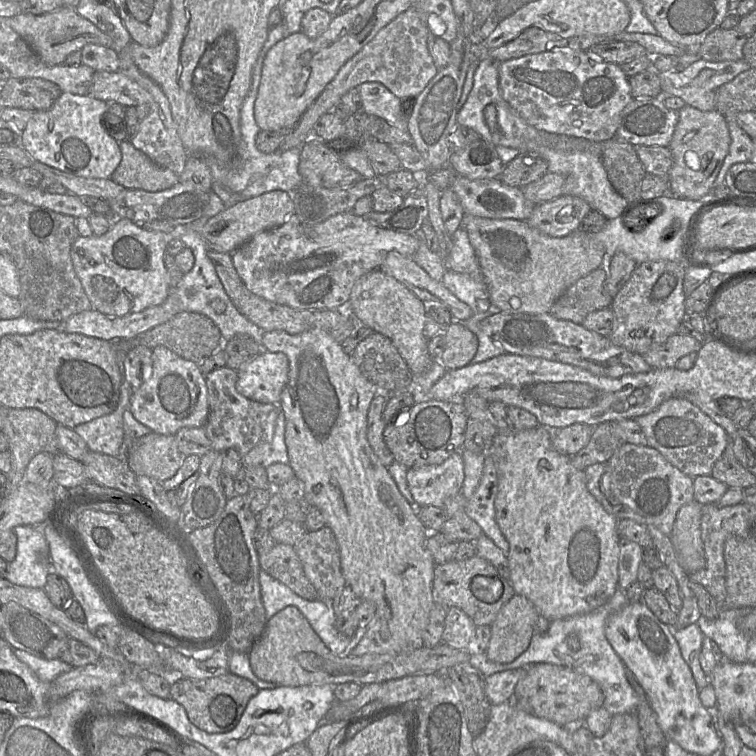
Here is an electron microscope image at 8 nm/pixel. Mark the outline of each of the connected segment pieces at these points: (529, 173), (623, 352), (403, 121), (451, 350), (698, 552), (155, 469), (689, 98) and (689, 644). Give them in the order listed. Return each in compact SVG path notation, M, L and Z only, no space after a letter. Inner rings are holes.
M525 151L506 164L498 178L506 185L522 188L546 173L547 161L536 152Z
M498 311L485 318L481 322L481 328L496 343L500 343L507 353L539 357L571 364L583 368L597 376L619 378L626 374L645 373L652 369L642 355L630 352L621 346L615 345L608 336L600 335L594 331L586 329L581 324L576 324L572 321L557 319L549 312L528 314Z
M365 82L355 88L360 93L367 115L379 117L392 126L408 131L408 107L412 107L412 99L402 100L379 82Z
M456 320L443 329L445 344L443 354L439 359L441 364L447 370L469 365L478 348L476 335Z
M695 500L684 504L669 534L676 559L688 575L702 570L706 565L700 530L701 507Z
M151 432L133 442L128 452L128 465L137 475L145 475L163 482L173 477L182 465L184 456L179 452L175 435L162 435Z
M703 69L689 85L681 88L675 88L668 78L661 79L662 96L671 95L679 97L686 105L701 111L715 110L715 91L706 90L702 87L713 74L714 71Z
M695 623L682 629L677 629L673 626L668 627L671 634L673 634L677 640L681 655L691 669L698 689L706 687L709 683L709 679L704 674L699 662L699 655L704 639L704 635L699 626Z

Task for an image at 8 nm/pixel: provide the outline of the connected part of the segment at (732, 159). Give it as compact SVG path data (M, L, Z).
M727 120L731 143L720 172L714 181L713 189L725 182L730 167L736 163L748 162L753 154L752 138L734 121Z

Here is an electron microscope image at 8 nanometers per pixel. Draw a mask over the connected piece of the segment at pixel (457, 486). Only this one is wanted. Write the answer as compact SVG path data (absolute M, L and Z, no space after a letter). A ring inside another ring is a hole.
M460 451L441 464L407 471L407 484L417 506L442 508L446 498L461 491L463 481L464 461Z

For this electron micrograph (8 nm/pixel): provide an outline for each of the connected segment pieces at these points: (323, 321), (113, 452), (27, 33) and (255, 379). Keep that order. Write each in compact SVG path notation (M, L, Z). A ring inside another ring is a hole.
M208 244L207 255L214 265L216 273L221 280L227 295L237 310L264 331L281 330L292 335L314 329L331 332L335 329L338 329L353 318L352 314L350 313L350 309L297 309L287 305L268 301L253 294L247 289L233 265L230 253L218 251Z
M123 378L116 409L105 416L79 424L73 430L85 441L89 451L116 457L123 441L123 413L129 408L131 390Z
M63 6L42 15L21 13L10 18L9 25L29 44L40 59L50 66L63 64L69 54L81 51L86 44L99 44L116 50L115 43L108 35L70 7Z
M262 351L237 370L236 389L244 397L278 405L288 380L289 363L282 352Z

